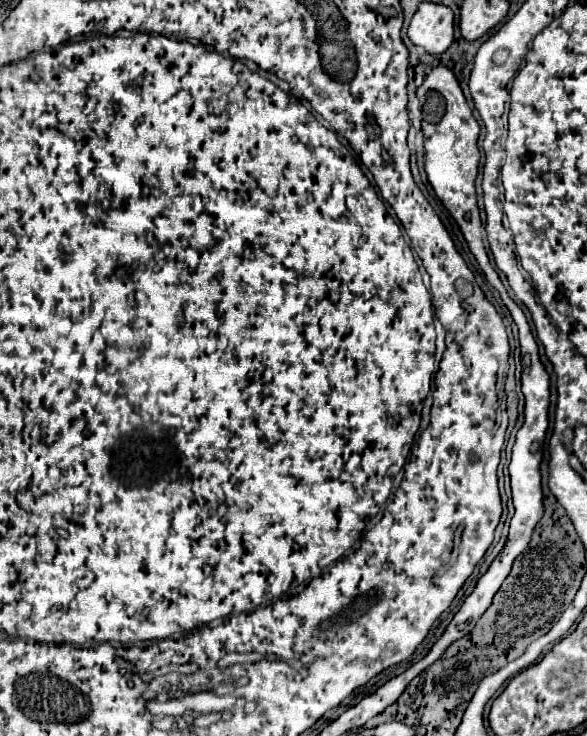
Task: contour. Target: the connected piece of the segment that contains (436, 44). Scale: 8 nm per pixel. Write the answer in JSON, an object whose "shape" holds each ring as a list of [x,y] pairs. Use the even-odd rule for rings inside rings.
{"shape":[[[423,2],[407,34],[415,46],[423,46],[429,54],[443,54],[455,40],[455,14],[445,4]]]}

